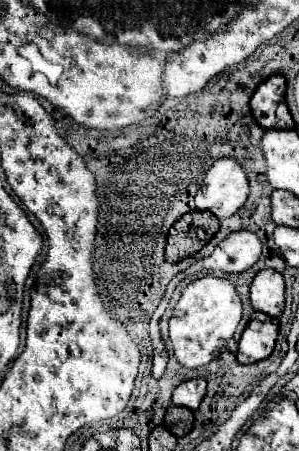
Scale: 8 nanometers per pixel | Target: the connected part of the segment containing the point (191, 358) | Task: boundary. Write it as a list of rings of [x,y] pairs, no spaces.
[[[208,274],[190,282],[184,288],[170,318],[170,340],[174,346],[176,360],[186,368],[206,366],[234,336],[240,318],[242,318],[242,302],[230,280]]]

